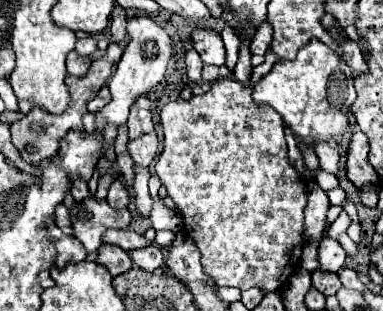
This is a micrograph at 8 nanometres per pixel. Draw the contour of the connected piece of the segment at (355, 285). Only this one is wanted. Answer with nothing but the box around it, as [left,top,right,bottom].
[338,266,366,292]

